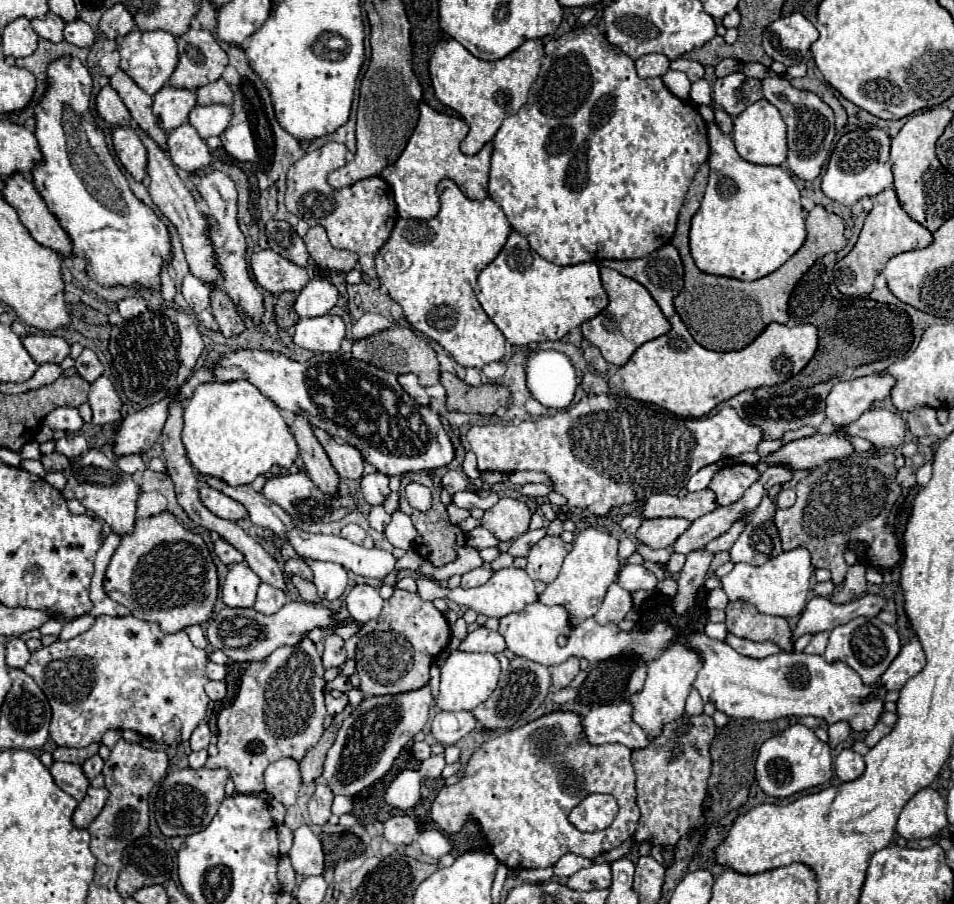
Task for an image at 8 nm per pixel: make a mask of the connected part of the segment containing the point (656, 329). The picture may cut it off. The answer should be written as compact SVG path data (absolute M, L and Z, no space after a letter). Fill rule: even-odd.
M602 266L600 268L600 278L604 284L604 290L608 292L610 304L606 306L604 312L594 316L592 320L586 320L582 324L582 334L584 338L596 346L602 356L614 364L614 366L624 366L628 358L640 348L644 342L654 340L670 330L670 322L664 318L660 306L654 302L650 292L636 280L622 276L620 272Z

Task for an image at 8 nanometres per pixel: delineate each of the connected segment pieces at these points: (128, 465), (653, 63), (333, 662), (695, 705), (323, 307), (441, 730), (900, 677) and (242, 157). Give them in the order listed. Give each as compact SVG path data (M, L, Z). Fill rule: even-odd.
M140 454L120 456L120 458L116 460L116 464L118 464L118 468L124 470L126 474L134 474L136 470L144 470L144 468L146 468L146 466L144 466L144 460L140 458Z
M646 54L636 60L636 70L640 78L664 76L670 68L670 60L664 54Z
M336 634L326 636L324 640L324 654L322 654L322 662L324 668L334 668L334 666L342 666L346 660L346 650L344 650L344 640Z
M692 690L690 696L688 696L688 700L686 700L686 714L690 714L690 716L692 714L700 714L702 706L704 706L704 702L702 702L700 694L696 690Z
M312 278L304 290L296 296L294 310L300 318L316 318L324 316L338 300L338 290L334 284L330 284L326 278Z
M438 712L432 720L432 736L444 746L456 744L474 728L476 718L472 716L472 712Z
M912 638L906 646L902 646L900 654L894 658L888 670L880 676L880 684L886 690L900 690L922 668L924 668L924 652L918 638Z
M232 124L220 134L224 150L238 162L250 162L256 158L256 144L248 124Z

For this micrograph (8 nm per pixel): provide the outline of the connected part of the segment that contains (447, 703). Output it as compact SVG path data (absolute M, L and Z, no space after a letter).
M454 650L440 668L440 692L436 704L440 710L474 710L494 692L500 676L500 662L494 654L476 654Z

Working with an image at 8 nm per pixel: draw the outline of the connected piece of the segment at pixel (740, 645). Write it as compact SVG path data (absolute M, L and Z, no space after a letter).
M728 634L726 642L728 642L736 652L740 652L740 654L744 654L744 656L750 656L750 658L766 658L766 656L772 656L772 654L776 654L776 652L780 650L780 648L778 648L774 642L770 642L770 640L766 640L766 642L752 642L752 640L746 640L746 638L738 638L738 636L734 636L734 634Z

